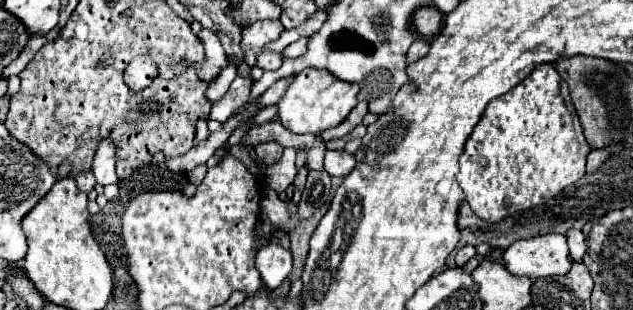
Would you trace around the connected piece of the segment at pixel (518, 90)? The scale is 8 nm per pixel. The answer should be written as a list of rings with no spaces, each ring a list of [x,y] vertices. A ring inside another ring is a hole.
[[[539,65],[529,77],[525,77],[509,93],[493,99],[481,121],[475,125],[471,137],[465,143],[465,151],[459,157],[461,171],[457,175],[459,187],[467,195],[467,203],[477,217],[487,223],[499,223],[505,217],[521,211],[529,211],[537,205],[545,205],[551,197],[559,195],[567,185],[573,185],[585,175],[585,159],[591,147],[585,141],[581,121],[571,103],[569,87],[559,77],[553,65]]]

